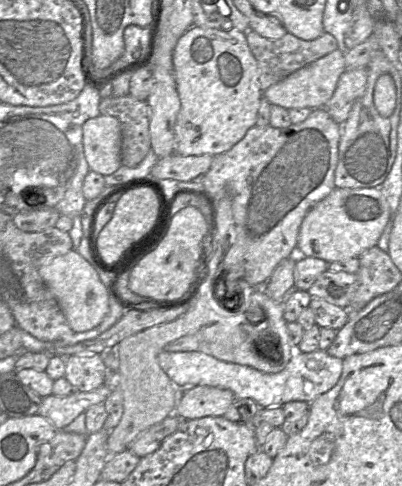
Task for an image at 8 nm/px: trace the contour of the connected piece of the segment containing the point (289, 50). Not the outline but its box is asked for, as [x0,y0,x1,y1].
[244,28,338,92]

